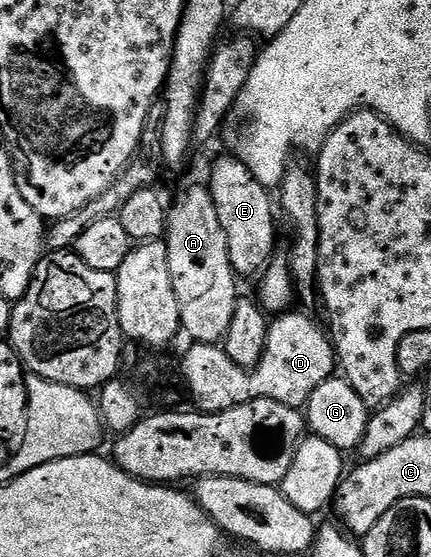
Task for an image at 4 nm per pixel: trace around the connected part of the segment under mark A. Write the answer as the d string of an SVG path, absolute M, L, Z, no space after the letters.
M195 185L192 189L187 189L179 198L175 201L175 206L172 204L167 211L167 232L165 234L165 244L167 247L167 258L169 259L169 275L173 279L173 291L177 295L177 303L179 304L179 324L184 334L188 333L192 338L190 339L195 343L219 343L224 340L227 332L229 331L230 323L233 322L233 315L235 308L237 307L241 292L235 281L237 282L237 274L233 266L231 266L231 260L229 259L229 243L227 242L227 236L225 231L221 227L221 219L217 219L217 207L213 203L211 198L210 188L204 187L203 189L199 185Z

